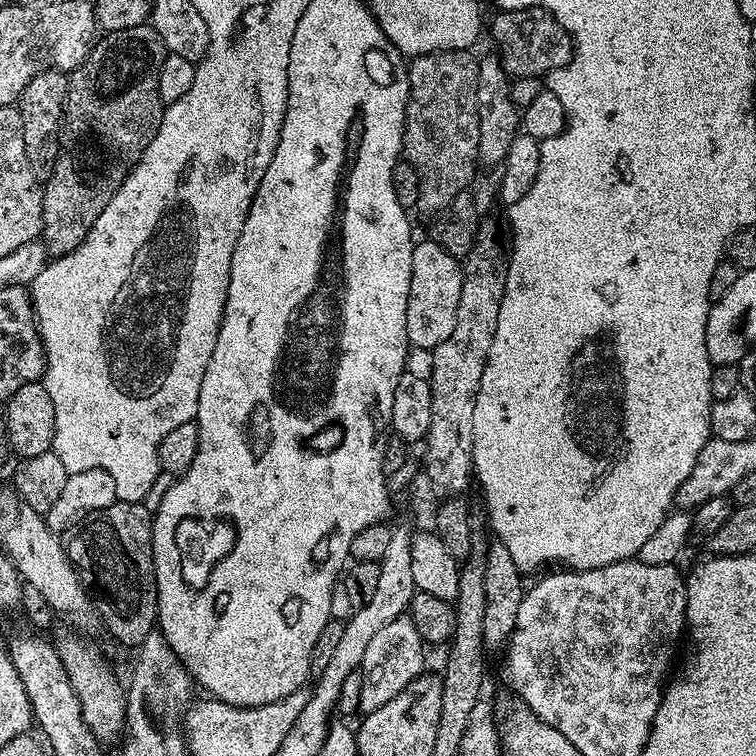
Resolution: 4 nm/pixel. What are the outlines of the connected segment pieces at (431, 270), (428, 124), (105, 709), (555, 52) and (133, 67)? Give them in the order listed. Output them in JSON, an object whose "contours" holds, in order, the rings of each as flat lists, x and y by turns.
{"contours":[[[431,238,420,241,412,249,410,298,406,306,406,338,413,349,438,347,454,331,458,302,462,298,464,269,461,261]],[[471,51,435,52,415,57,408,64,408,105,404,119,403,159,418,170,420,193,416,208,419,211,439,214,452,203,458,193,469,187,472,175,478,169,478,74,480,66]],[[64,636,55,641,56,653,62,658,62,666,66,666,66,674,70,678,70,686,78,694,78,702,82,710,82,718,86,726,95,734,96,739,107,742,111,736,125,731,128,714,128,701,122,684,116,681,114,673,108,669,104,656,88,640,80,636]],[[527,8,513,12,500,10,497,13,497,16,490,20,492,40,496,43,495,51,509,77,539,76,544,78,555,68,561,68,571,62,574,51,572,36,546,10]],[[151,23,139,24,138,26,130,26,130,30,118,30,101,35,93,43,91,54,78,67,72,69,70,73,70,99,64,109,60,153,56,159,56,168,42,184,44,194,42,198,42,218,44,219,42,236,46,241,49,257,64,256,83,242,86,234,90,234,94,222,98,222,98,214,102,214,102,210,106,210,106,202,110,202,110,198,114,198,118,186,122,186,122,182,130,174,130,170,140,161,146,146,150,146,150,142,154,142,154,134,158,134,166,107,158,94,158,74,162,70,165,55,162,38,158,38,158,34,153,30]]]}

